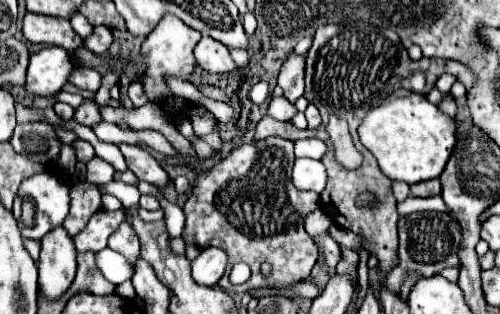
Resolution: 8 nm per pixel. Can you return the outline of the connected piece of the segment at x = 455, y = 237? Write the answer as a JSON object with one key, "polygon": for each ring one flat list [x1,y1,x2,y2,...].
{"polygon":[[413,212,409,216,399,218,399,248,397,258,399,264,387,274,385,288,389,292,399,292,405,274,411,270,421,270,423,276,435,276,441,268,459,266,457,248,461,242,461,228,455,218,441,212]]}

